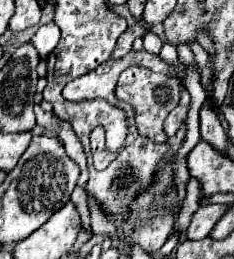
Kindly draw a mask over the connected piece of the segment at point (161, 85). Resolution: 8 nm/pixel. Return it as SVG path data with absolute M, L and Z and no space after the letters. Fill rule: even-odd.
M131 65L129 69L125 69L117 81L115 87L115 95L119 101L129 103L135 111L135 127L139 131L139 135L149 137L155 143L165 143L167 135L163 133L163 121L169 115L171 109L175 109L175 105L179 105L181 99L181 81L177 77L171 77L167 73L153 73L145 67L139 65Z

